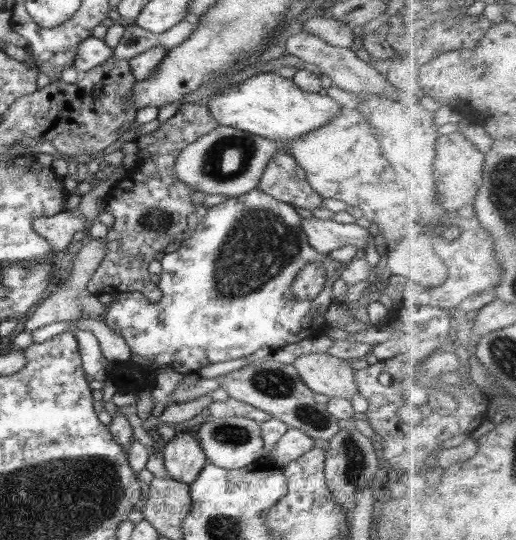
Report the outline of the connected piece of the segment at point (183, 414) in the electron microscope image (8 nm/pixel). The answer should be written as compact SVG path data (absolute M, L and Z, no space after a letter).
M203 395L187 402L171 403L163 410L161 416L151 416L144 420L143 428L149 432L151 429L156 428L161 424L171 425L187 422L195 418L195 416L198 416L203 410L207 409L212 402L212 397Z

